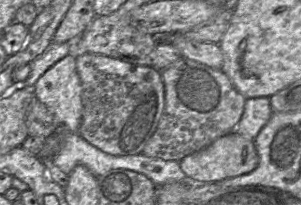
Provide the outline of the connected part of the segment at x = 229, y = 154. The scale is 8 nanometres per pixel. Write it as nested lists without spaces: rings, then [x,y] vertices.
[[[236,132],[216,139],[209,146],[184,157],[179,161],[183,173],[196,182],[216,183],[225,179],[248,174],[256,169],[259,156],[255,149],[254,140],[246,138]]]

